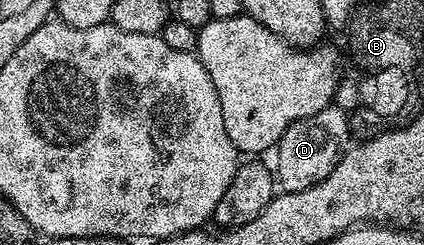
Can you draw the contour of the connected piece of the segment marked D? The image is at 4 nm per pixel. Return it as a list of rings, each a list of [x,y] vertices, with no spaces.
[[[332,104],[313,116],[297,120],[279,137],[277,182],[286,193],[301,192],[313,188],[313,184],[324,182],[343,159],[343,151],[349,146],[349,118],[337,107]]]

